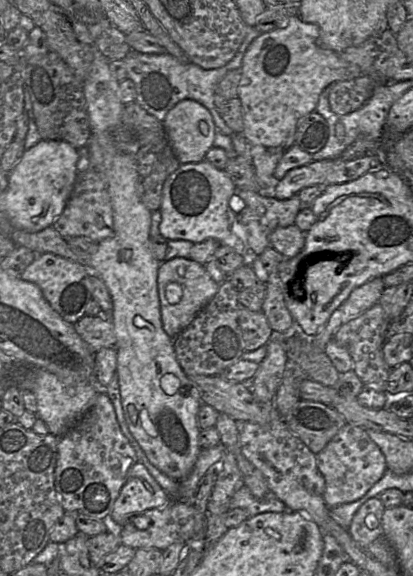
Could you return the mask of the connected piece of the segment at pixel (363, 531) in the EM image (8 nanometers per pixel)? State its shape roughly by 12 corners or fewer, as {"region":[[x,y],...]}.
{"region":[[370,498],[348,528],[363,548],[383,535],[385,506]]}

